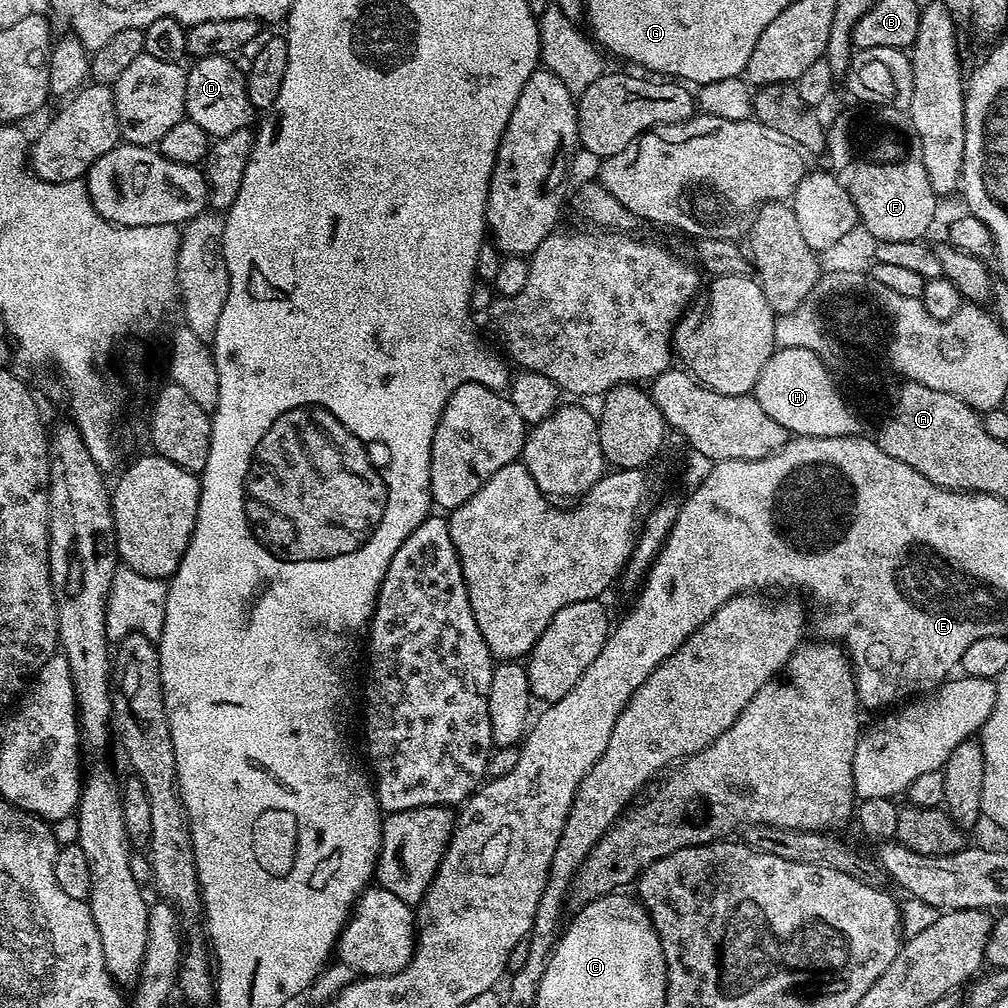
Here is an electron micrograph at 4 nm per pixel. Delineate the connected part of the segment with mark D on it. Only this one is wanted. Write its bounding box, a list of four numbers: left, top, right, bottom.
[185,56,256,139]

